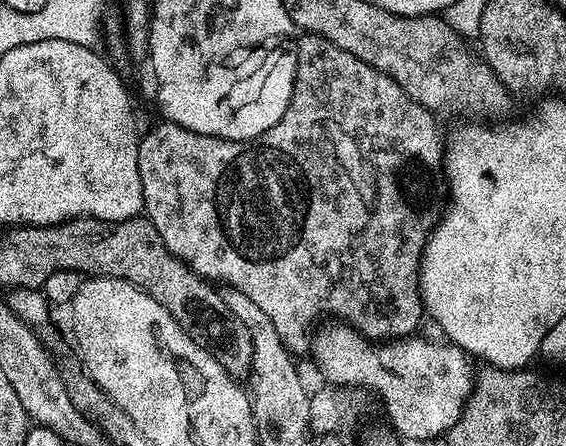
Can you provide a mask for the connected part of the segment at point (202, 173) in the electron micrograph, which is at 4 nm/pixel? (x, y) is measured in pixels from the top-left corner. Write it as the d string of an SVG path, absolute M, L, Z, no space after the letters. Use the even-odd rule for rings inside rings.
M303 33L298 38L298 63L294 77L294 91L290 97L284 116L268 132L249 142L229 142L227 138L208 136L200 132L185 130L182 126L169 120L162 120L159 126L141 135L138 143L138 167L140 168L140 184L142 185L142 204L145 217L160 232L160 240L168 248L172 256L190 266L199 277L211 283L226 281L229 289L248 296L272 324L276 324L276 332L291 355L299 356L311 349L312 338L310 325L321 314L335 314L335 319L344 320L345 325L353 326L363 338L371 340L401 340L409 338L414 330L424 322L422 292L418 289L418 271L422 269L422 253L426 250L426 242L430 232L438 225L444 210L444 202L438 199L434 191L434 173L444 166L444 138L438 135L434 124L435 115L412 101L384 72L364 64L352 52L344 52L344 48L336 48L336 44L318 34Z

